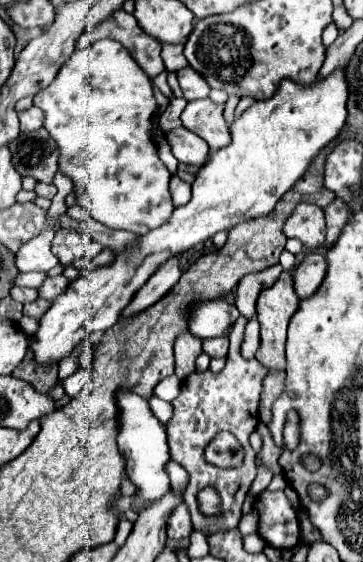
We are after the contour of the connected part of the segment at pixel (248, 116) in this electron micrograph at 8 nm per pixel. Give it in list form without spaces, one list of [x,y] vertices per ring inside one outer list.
[[[337,68],[329,78],[321,82],[313,82],[309,86],[299,86],[291,80],[283,80],[281,86],[275,90],[275,94],[267,100],[255,102],[249,106],[231,126],[231,144],[223,146],[215,154],[211,154],[209,162],[199,168],[195,182],[193,182],[193,196],[191,200],[173,210],[173,216],[167,224],[151,230],[147,236],[141,236],[135,246],[129,246],[125,254],[117,256],[111,266],[103,266],[97,270],[91,270],[89,278],[79,276],[73,280],[65,292],[61,292],[53,302],[51,308],[39,318],[39,328],[31,336],[31,352],[35,356],[35,362],[41,366],[57,364],[59,360],[67,358],[83,340],[87,340],[95,332],[109,330],[119,318],[123,308],[133,300],[135,292],[147,282],[147,278],[175,254],[183,254],[189,248],[193,248],[199,242],[209,240],[213,234],[221,230],[229,230],[245,220],[259,218],[269,214],[279,198],[291,190],[291,186],[303,176],[307,166],[313,162],[313,158],[319,154],[321,148],[325,148],[333,138],[337,138],[339,130],[345,126],[347,120],[347,82],[345,82],[345,68]]]

